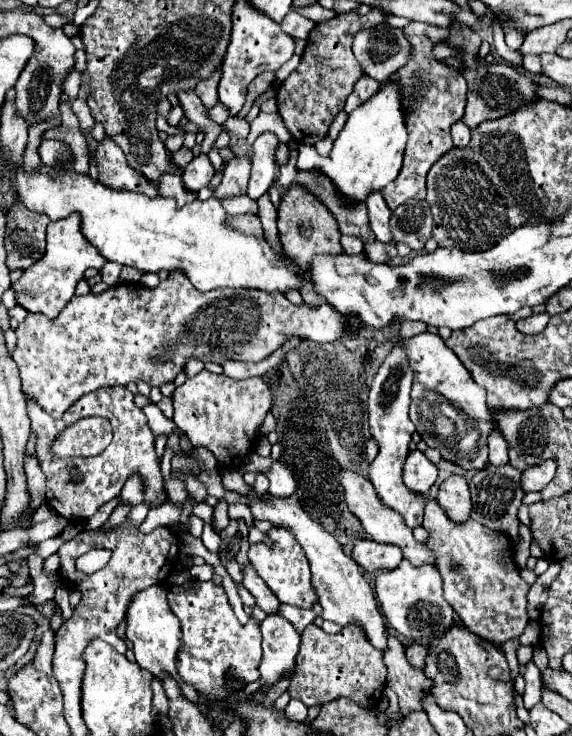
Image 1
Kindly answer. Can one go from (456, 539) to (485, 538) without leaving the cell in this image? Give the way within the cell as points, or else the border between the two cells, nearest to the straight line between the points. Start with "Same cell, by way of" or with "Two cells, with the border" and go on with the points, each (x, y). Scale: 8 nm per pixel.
Same cell, by way of (471, 538)

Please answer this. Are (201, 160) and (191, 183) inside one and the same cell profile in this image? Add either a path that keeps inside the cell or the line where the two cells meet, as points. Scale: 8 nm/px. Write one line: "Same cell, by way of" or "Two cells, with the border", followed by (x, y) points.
Same cell, by way of (196, 181)

